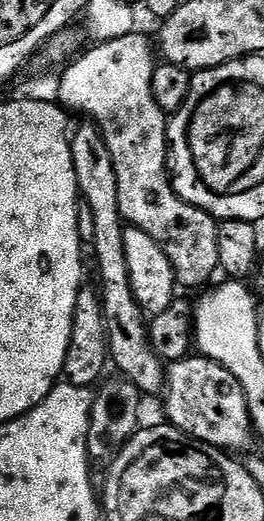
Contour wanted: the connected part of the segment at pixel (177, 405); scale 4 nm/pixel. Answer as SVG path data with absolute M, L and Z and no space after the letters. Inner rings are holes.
M187 356L165 367L165 421L193 441L218 450L242 450L248 434L248 411L242 385L219 362L201 356Z

